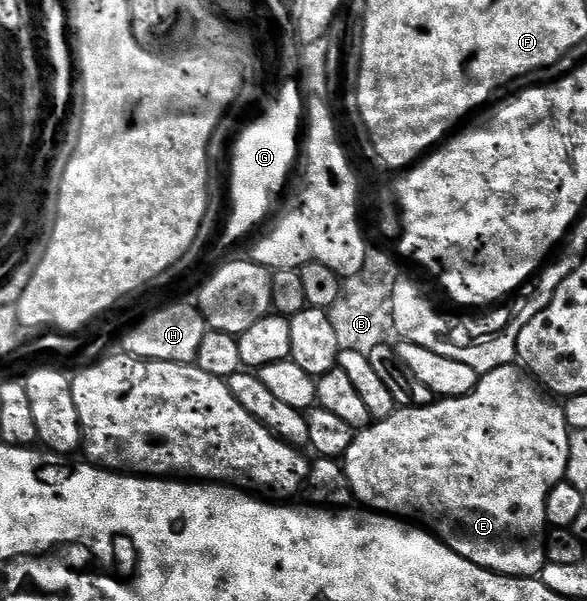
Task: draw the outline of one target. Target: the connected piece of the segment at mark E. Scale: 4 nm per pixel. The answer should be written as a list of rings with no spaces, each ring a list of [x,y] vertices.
[[[512,364],[482,375],[477,388],[473,388],[473,392],[465,396],[437,400],[431,406],[399,408],[387,418],[372,421],[370,426],[364,426],[356,433],[353,444],[349,444],[347,453],[343,455],[341,461],[349,476],[349,484],[355,493],[356,503],[362,504],[372,512],[386,512],[391,516],[424,514],[425,517],[435,521],[434,533],[446,540],[447,546],[453,552],[457,552],[457,556],[465,556],[465,560],[495,574],[504,574],[510,578],[534,578],[542,575],[543,567],[548,563],[547,554],[543,551],[545,531],[548,529],[545,500],[551,489],[567,477],[570,439],[571,429],[567,427],[562,405],[554,397],[544,393],[530,374],[524,372],[518,365]]]

